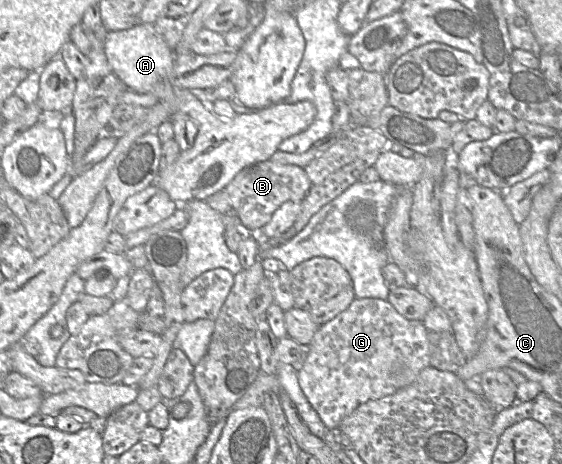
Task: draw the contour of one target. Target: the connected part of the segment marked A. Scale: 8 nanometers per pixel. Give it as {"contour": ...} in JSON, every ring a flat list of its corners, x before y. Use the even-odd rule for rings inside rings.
{"contour":[[137,23,126,30,108,31,104,39,104,51,111,65,112,73,126,85,127,90,152,94,158,98,159,102,168,104,174,113,182,112,189,115,197,125,197,135,193,146,181,152,170,166,164,170,159,170,153,182,180,205,190,200,205,201,210,195,224,190,237,173,256,163,269,160,284,139,304,131,316,116,315,105,304,100,293,104,276,103,251,113,235,114,232,119,219,118,211,111,206,99,204,99,208,92,193,92,186,88,177,87,172,83,174,51,155,30,154,24,151,23]]}

